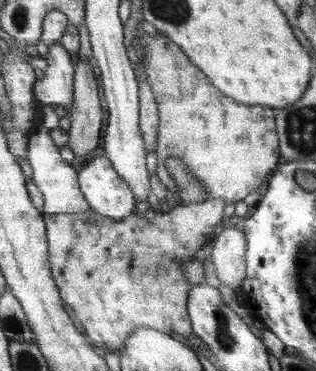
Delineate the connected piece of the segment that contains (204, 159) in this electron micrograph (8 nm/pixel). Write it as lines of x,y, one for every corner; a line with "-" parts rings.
139,31
134,44
141,55
145,81
150,85
156,103
155,174
165,189
174,196
179,194
177,184
164,164
168,158
177,158
205,188
206,199
220,198
225,204
232,204
256,190
278,165
281,156
274,132
274,110
236,103
220,94
180,47
162,33
149,35

